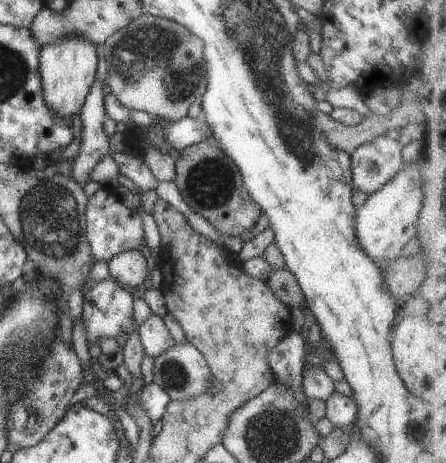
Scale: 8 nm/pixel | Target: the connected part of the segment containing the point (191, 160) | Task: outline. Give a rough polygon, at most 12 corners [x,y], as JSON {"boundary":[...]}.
{"boundary":[[213,141],[174,160],[182,200],[240,237],[261,214],[237,165]]}

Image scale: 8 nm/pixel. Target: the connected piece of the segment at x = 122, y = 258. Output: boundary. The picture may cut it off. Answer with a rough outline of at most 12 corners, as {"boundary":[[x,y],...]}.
{"boundary":[[137,249],[113,255],[108,278],[121,286],[139,286],[147,276]]}

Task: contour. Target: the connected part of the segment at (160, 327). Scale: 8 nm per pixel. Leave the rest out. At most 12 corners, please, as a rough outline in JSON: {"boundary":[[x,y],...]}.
{"boundary":[[149,315],[138,328],[145,354],[174,344],[163,319]]}

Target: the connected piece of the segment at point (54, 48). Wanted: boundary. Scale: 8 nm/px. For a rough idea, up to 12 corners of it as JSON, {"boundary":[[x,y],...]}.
{"boundary":[[65,37],[40,47],[42,99],[71,119],[94,81],[96,46]]}

